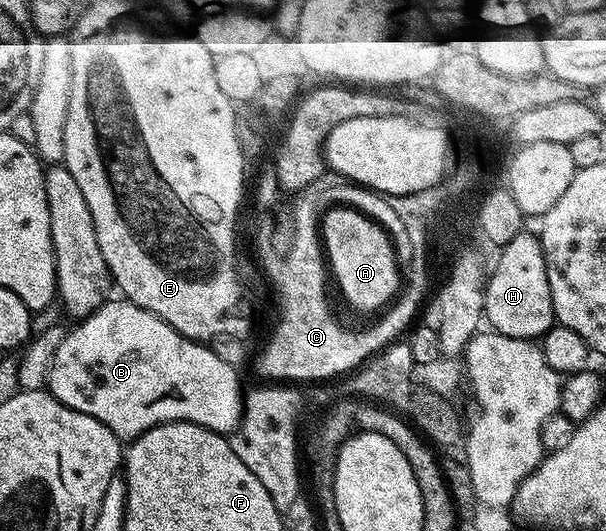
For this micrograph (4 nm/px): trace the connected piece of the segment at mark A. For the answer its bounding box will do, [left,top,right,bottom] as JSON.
[320,208,399,313]

